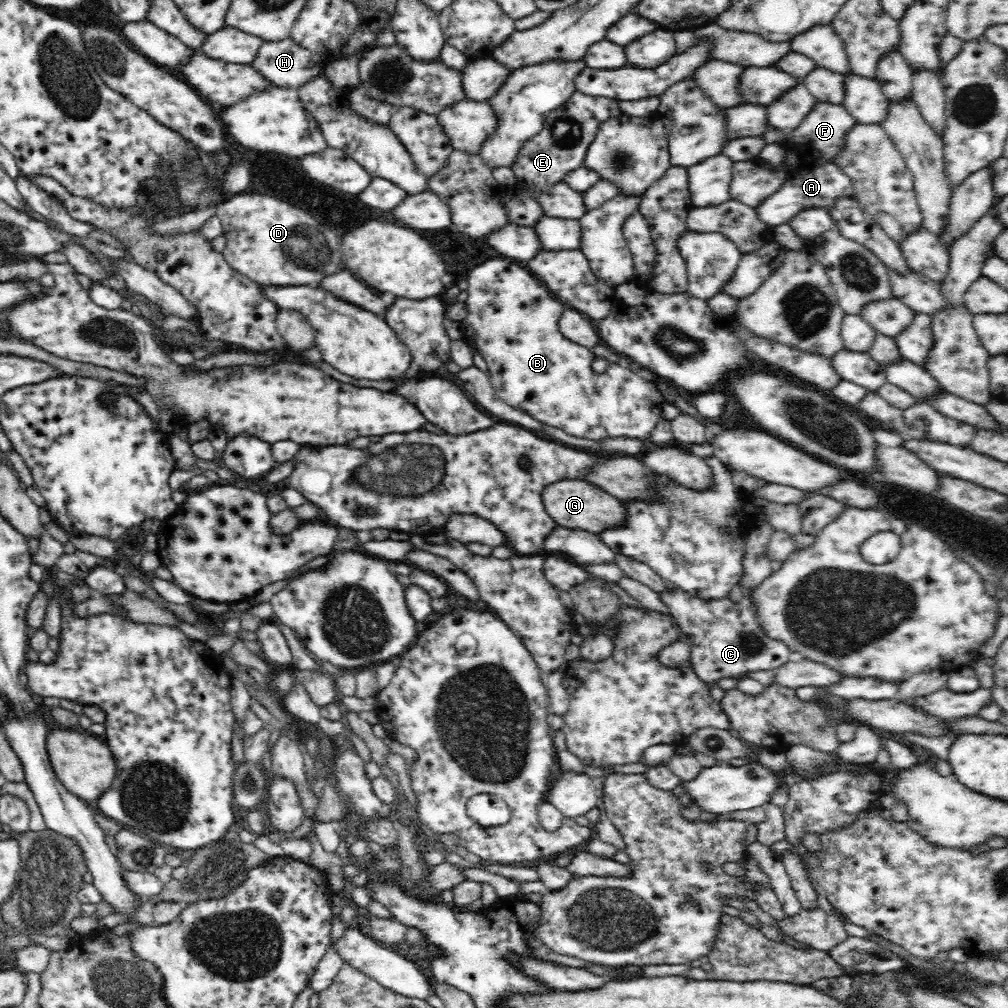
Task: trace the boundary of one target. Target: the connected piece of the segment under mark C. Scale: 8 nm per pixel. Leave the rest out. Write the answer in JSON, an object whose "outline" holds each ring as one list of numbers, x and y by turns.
{"outline":[[678,586,662,591,659,597,680,628,691,633,691,664,695,674,706,684,716,683,723,678,738,679,738,676,753,671,775,671,796,657,784,642,768,637,748,600,736,603,728,595,704,600]]}

